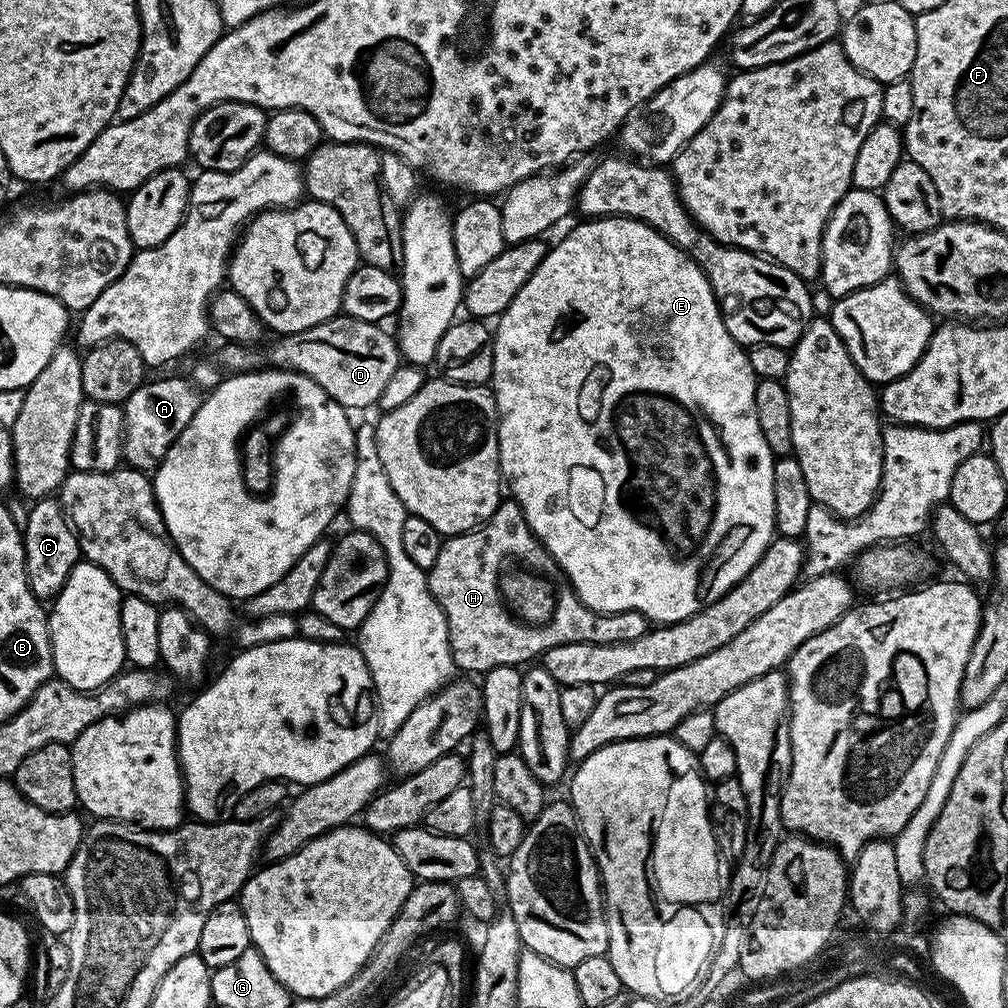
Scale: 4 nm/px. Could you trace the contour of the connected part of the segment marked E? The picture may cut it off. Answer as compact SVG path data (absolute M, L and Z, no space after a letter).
M601 216L588 218L577 228L572 228L556 245L549 247L542 258L541 264L526 279L526 284L514 295L513 301L506 306L494 324L494 366L490 391L496 397L496 414L500 422L498 430L498 450L500 451L500 475L503 483L510 491L511 499L515 500L522 514L526 514L526 522L530 530L540 539L544 549L552 555L555 567L561 568L568 575L567 583L576 591L576 597L590 610L595 612L641 612L650 622L657 625L682 622L694 614L698 614L708 604L727 594L742 578L750 574L750 570L762 558L764 551L777 535L776 519L774 518L774 466L776 460L770 446L766 446L766 438L758 430L758 414L754 414L754 390L758 377L752 373L747 351L731 336L724 325L724 317L720 310L720 301L712 291L708 281L708 273L692 261L691 256L675 244L667 240L656 228L651 228L646 222L635 220L629 216Z

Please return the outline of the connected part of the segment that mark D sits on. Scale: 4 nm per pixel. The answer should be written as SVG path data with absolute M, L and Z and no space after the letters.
M343 314L313 328L281 335L277 340L280 340L277 344L269 346L268 356L263 347L255 344L225 343L218 355L219 363L228 374L264 370L269 365L276 370L300 372L318 382L345 410L368 408L371 404L373 407L386 390L386 382L390 382L394 370L402 364L398 340L393 333L391 336L380 324Z

